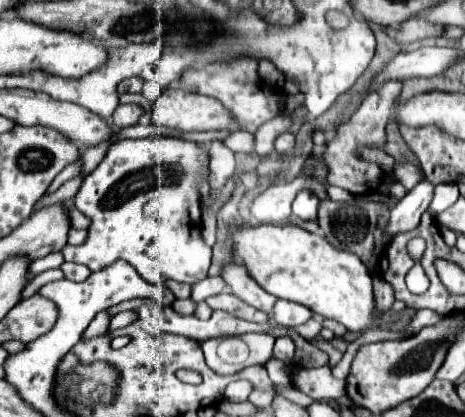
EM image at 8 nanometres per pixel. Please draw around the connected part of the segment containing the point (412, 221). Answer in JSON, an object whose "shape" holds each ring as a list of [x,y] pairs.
{"shape":[[[422,180],[410,192],[406,192],[406,196],[390,210],[384,244],[388,244],[388,240],[392,240],[396,232],[406,232],[416,228],[420,224],[422,212],[428,210],[432,198],[434,198],[434,184],[430,184],[428,180]]]}

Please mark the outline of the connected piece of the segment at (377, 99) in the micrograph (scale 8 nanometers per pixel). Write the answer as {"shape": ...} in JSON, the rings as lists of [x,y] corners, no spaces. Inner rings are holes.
{"shape":[[[388,80],[378,90],[368,94],[368,98],[360,104],[360,108],[346,122],[342,122],[336,128],[336,132],[328,140],[326,148],[320,152],[320,156],[316,156],[316,160],[322,162],[328,170],[328,174],[326,174],[326,184],[328,186],[340,186],[340,188],[352,192],[354,196],[372,194],[372,192],[378,190],[378,186],[382,184],[382,170],[376,164],[362,162],[356,156],[356,150],[358,148],[368,148],[368,146],[376,148],[376,146],[384,144],[384,140],[386,140],[384,126],[386,126],[388,116],[392,114],[392,106],[394,106],[396,98],[400,96],[402,88],[404,88],[404,80]]]}

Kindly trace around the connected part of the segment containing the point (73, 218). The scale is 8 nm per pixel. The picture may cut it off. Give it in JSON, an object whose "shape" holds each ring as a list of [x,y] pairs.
{"shape":[[[74,204],[70,206],[66,206],[66,212],[68,212],[68,218],[70,218],[70,224],[72,224],[72,228],[86,228],[88,226],[88,218],[84,216],[84,214],[80,214],[76,208],[74,208]]]}

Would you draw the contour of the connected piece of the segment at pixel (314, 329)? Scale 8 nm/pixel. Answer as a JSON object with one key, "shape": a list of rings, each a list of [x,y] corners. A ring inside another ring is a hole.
{"shape":[[[312,318],[312,320],[308,320],[306,324],[302,324],[302,326],[296,326],[296,328],[290,328],[290,330],[294,330],[296,334],[300,334],[304,340],[312,342],[312,340],[319,335],[320,328],[322,328],[322,324],[320,324],[320,322],[316,322],[316,320]]]}

